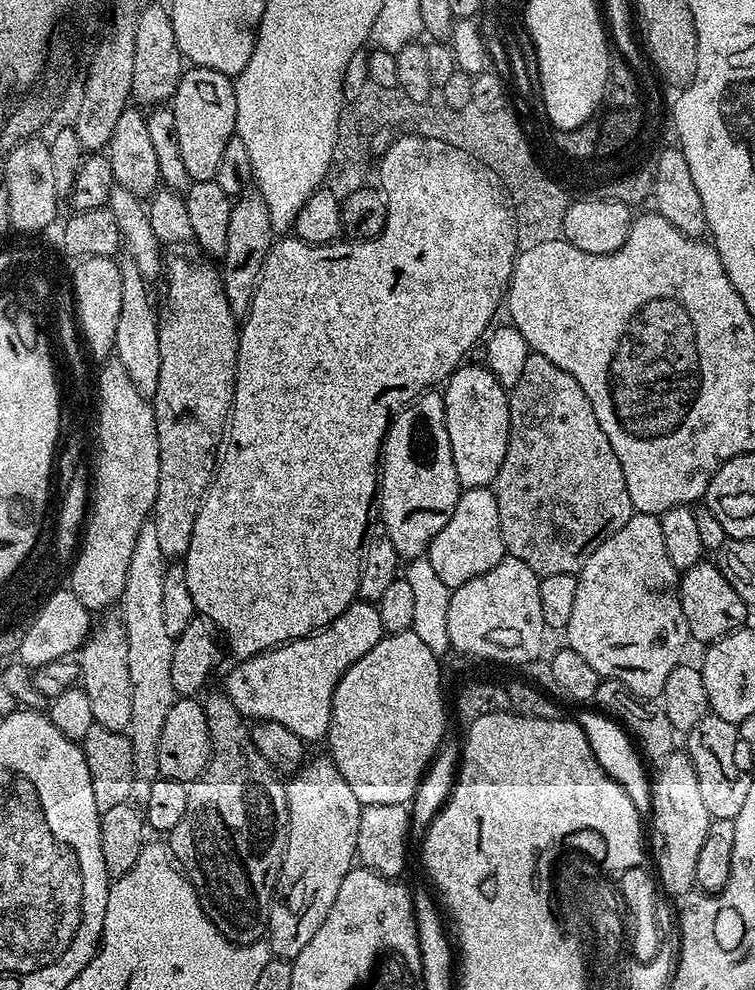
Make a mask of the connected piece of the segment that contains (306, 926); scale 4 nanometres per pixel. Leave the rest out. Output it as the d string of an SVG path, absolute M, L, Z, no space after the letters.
M327 755L311 760L286 784L286 854L280 881L276 883L266 933L266 943L272 949L273 957L282 960L294 960L302 954L310 938L318 934L318 926L326 922L326 914L330 914L330 906L334 906L334 898L338 898L342 878L346 878L357 859L358 822L362 805L358 798L354 798L354 790L346 786L346 778L342 778L336 764Z

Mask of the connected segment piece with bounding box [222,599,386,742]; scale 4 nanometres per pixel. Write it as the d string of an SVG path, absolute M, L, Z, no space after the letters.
M357 599L327 628L321 628L320 631L314 632L310 636L304 636L300 640L290 640L286 644L270 648L267 652L259 652L256 656L251 656L249 660L233 663L233 668L229 670L228 677L222 684L222 690L244 717L251 718L253 721L282 722L282 726L286 726L286 730L298 734L300 740L305 742L323 741L327 737L328 727L332 721L334 690L338 686L342 674L346 674L348 667L354 662L358 662L358 658L362 658L362 654L374 650L374 646L378 646L378 642L385 634L376 604Z

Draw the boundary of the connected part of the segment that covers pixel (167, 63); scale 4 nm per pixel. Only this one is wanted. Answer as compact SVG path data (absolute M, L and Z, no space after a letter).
M152 2L140 8L134 30L134 65L131 99L142 108L153 108L171 101L184 71L184 59L174 37L172 17L163 3Z

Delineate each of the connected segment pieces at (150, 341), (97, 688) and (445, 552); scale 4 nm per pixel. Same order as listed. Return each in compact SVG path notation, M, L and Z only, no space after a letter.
M130 258L119 261L120 273L122 274L122 307L118 313L118 327L114 333L114 356L122 362L126 374L130 374L130 382L138 390L138 394L152 397L158 386L158 369L161 366L160 351L158 350L158 312L152 309L152 302L148 298L148 286L144 273L138 270L138 266Z
M115 615L107 616L101 624L99 621L95 625L94 631L78 649L80 680L86 698L90 698L93 721L106 726L106 730L127 733L134 694L130 686L130 665L126 662L126 630Z
M487 487L461 491L458 506L454 506L454 514L450 514L450 522L434 534L426 558L430 566L434 566L438 578L442 578L448 588L454 589L470 582L470 578L478 578L478 574L486 574L486 570L494 570L505 555L502 530L498 526L496 493Z

